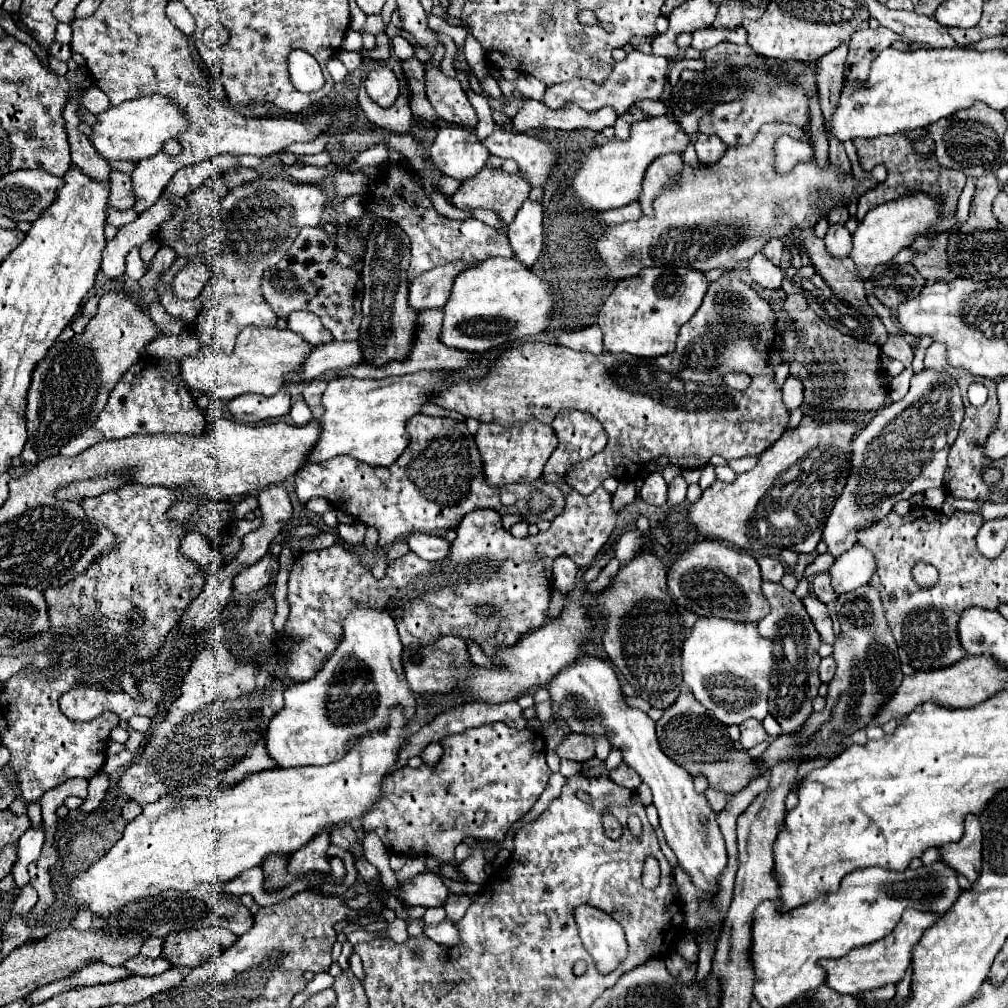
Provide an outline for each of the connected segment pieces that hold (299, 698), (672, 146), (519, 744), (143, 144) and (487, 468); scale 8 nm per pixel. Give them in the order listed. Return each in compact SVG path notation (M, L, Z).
M357 607L345 619L343 641L317 677L285 689L285 707L271 719L267 749L281 769L299 765L327 765L341 759L349 741L389 725L389 709L403 707L407 721L415 717L415 693L407 685L401 653L403 645L391 615Z
M651 117L647 121L639 121L633 125L631 137L627 141L609 139L589 151L589 155L581 163L579 173L573 179L573 195L583 205L597 211L609 211L615 207L629 205L641 197L643 173L647 171L651 161L667 153L683 155L689 143L691 135L683 133L681 125L669 117Z
M491 723L465 733L447 735L441 740L441 745L445 755L437 767L405 767L385 777L383 793L375 803L375 809L363 817L363 829L375 831L385 847L397 855L437 857L441 863L449 863L453 861L455 847L467 837L473 837L475 841L487 839L501 843L507 829L535 805L551 775L551 769L545 763L545 741L531 729L515 731L511 727L503 727L501 723Z
M147 95L143 99L131 99L123 105L109 107L107 111L97 115L97 123L91 127L93 135L89 137L95 151L107 161L141 161L145 157L153 157L161 151L161 145L177 137L181 131L189 127L189 121L183 117L179 107L161 95Z
M533 419L533 421L527 421L525 425L519 425L519 429L501 427L497 423L479 423L479 431L475 435L475 443L477 443L477 449L479 449L481 459L483 459L485 481L489 485L501 487L501 485L507 485L507 483L531 483L531 481L539 479L543 475L543 467L545 467L547 459L551 457L551 453L557 447L557 437L555 437L551 425L541 425L539 421Z

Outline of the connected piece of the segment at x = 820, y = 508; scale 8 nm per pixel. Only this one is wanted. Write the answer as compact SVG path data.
M803 417L799 427L787 429L773 447L761 453L757 465L751 471L739 473L733 483L715 481L713 487L705 489L701 499L689 509L691 527L707 539L729 543L737 549L745 549L757 555L763 553L777 557L783 549L791 549L795 553L813 553L821 541L823 525L827 523L839 493L843 493L847 473L851 471L851 441L855 437L855 429L857 427L853 421L821 421L815 417Z

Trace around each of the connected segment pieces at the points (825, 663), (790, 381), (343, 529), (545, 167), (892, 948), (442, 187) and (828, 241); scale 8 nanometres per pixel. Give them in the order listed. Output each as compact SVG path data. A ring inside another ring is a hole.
M833 657L821 659L821 665L819 665L819 677L821 677L821 683L831 681L831 677L835 675L835 669L837 669L837 665L835 665L835 659L833 659Z
M789 375L787 381L783 383L783 403L791 411L803 403L803 383L793 375Z
M339 525L339 535L345 543L349 545L361 545L363 543L363 535L365 535L365 525Z
M495 127L493 135L489 135L483 143L491 155L517 161L531 187L545 187L559 159L557 149L551 143L527 133L517 135L501 127Z
M905 909L899 925L883 937L883 941L875 941L871 945L853 949L845 957L839 959L821 959L819 963L827 969L827 985L841 995L857 995L861 991L885 987L889 983L899 983L911 965L911 949L921 939L925 929L929 929L939 917L935 913L923 913L915 909Z
M441 177L439 179L439 183L437 183L437 187L439 187L439 191L445 195L445 197L451 197L457 189L459 189L459 181L455 181L455 179L451 179L451 177Z
M831 225L825 235L825 247L833 257L849 257L851 253L851 235L843 225Z

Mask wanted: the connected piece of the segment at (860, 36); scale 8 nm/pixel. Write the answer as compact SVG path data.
M887 27L863 29L857 31L849 41L849 55L845 61L845 81L867 81L867 71L871 61L893 43L903 39L897 33L891 33Z

